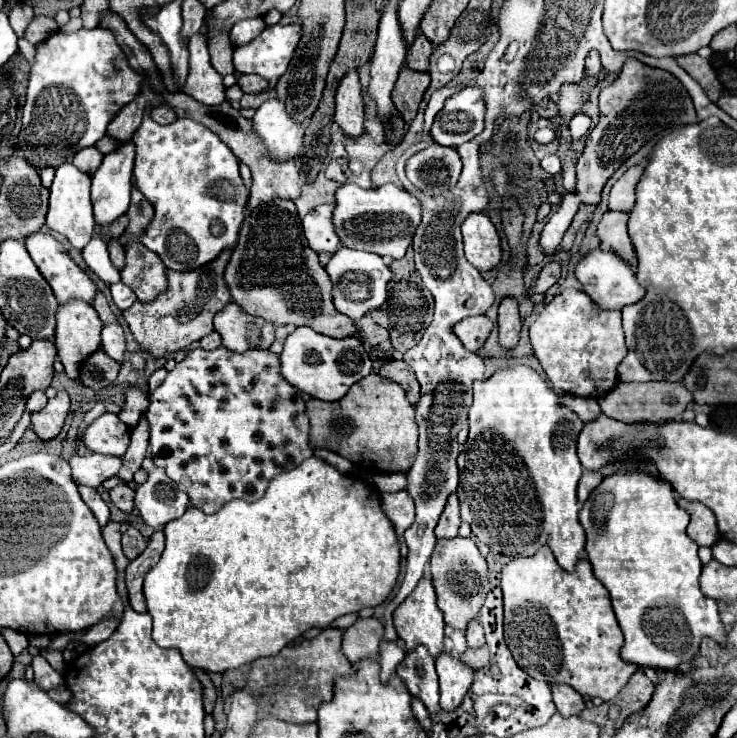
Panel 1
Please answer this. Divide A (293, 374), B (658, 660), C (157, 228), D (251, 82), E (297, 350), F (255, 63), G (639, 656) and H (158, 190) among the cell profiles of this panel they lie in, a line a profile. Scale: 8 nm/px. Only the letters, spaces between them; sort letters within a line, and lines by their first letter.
A E
B G
C H
D
F

